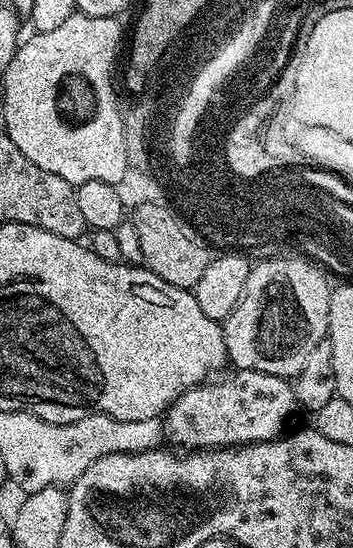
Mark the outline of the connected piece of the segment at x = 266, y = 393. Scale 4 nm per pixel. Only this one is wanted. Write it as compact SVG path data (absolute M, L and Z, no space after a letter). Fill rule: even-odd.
M234 369L232 373L191 387L166 409L163 434L170 447L192 452L250 446L256 442L273 442L290 429L289 421L299 410L290 379L254 370Z

